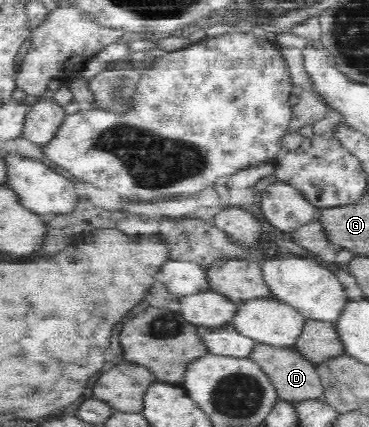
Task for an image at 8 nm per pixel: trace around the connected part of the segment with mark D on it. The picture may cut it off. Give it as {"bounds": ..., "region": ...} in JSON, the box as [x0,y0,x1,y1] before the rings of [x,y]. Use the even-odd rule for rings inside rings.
{"bounds":[250,343,324,403],"region":[[[260,343],[250,353],[250,358],[263,367],[263,372],[275,384],[281,400],[296,403],[313,397],[315,399],[321,399],[321,395],[324,393],[324,385],[317,372],[316,363],[309,361],[295,347],[281,347]]]}

